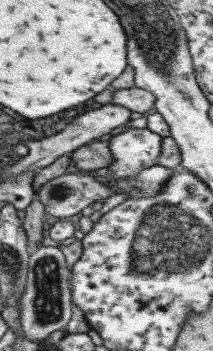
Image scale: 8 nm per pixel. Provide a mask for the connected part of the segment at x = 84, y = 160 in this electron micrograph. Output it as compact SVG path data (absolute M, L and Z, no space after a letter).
M107 138L93 140L71 153L73 163L80 170L94 171L108 168L115 162L113 151Z

